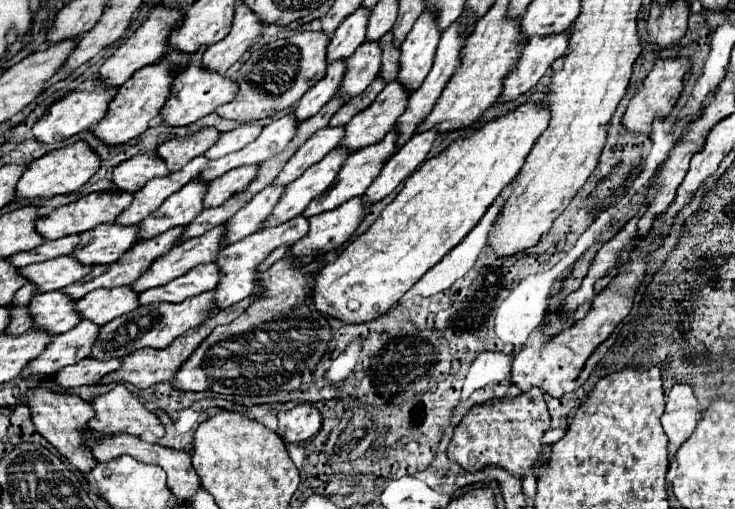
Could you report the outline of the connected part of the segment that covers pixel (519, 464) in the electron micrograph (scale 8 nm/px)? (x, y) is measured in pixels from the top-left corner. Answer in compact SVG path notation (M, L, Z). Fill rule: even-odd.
M534 387L516 397L490 399L482 405L474 405L454 429L446 453L450 461L456 461L466 471L478 471L486 465L498 465L518 477L524 477L538 459L538 453L542 449L540 439L548 427L550 415L546 401L542 397L542 391Z

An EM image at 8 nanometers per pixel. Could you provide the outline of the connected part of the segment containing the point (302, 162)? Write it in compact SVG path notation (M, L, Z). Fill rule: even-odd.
M344 125L338 127L324 127L320 131L316 131L292 157L290 161L284 165L282 173L276 177L276 185L288 185L294 179L298 179L308 167L316 165L318 161L322 161L322 157L326 153L330 153L334 147L340 145L342 137L344 137Z

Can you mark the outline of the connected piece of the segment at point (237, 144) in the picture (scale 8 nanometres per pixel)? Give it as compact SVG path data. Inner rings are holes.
M242 123L236 129L222 133L218 143L212 145L204 155L208 159L220 159L220 157L224 157L232 151L238 151L238 149L246 147L248 143L252 143L260 135L260 131L262 131L260 123Z

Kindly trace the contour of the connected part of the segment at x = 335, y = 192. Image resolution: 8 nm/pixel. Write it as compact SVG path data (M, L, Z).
M392 127L392 129L386 133L386 137L384 137L382 141L378 141L378 143L374 143L374 145L368 145L368 147L362 147L362 149L354 151L354 153L346 159L346 165L342 165L338 177L334 179L334 185L330 185L330 189L326 191L326 195L322 193L322 197L316 197L316 199L304 209L302 215L306 215L306 217L318 215L318 213L336 209L338 205L342 205L344 201L348 201L348 199L352 199L352 197L362 195L362 193L368 189L368 185L380 175L382 167L384 167L386 161L396 153L396 149L398 149L398 129Z

